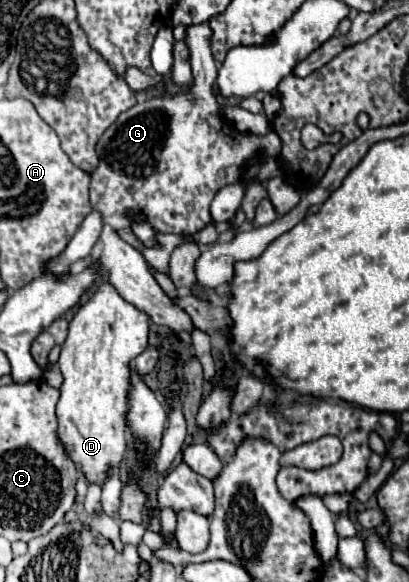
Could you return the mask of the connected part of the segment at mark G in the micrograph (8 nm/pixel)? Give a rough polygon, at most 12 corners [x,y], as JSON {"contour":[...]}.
{"contour":[[188,26],[192,86],[100,136],[90,204],[196,234],[276,132],[226,122],[210,26]]}

